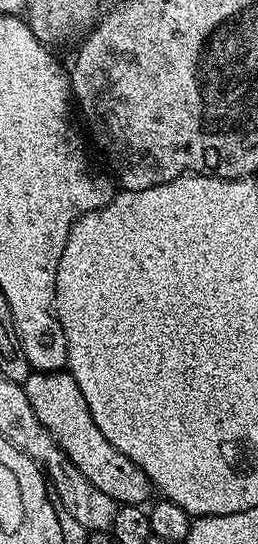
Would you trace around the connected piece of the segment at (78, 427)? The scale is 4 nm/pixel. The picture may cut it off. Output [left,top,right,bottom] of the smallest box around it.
[26,374,154,506]

